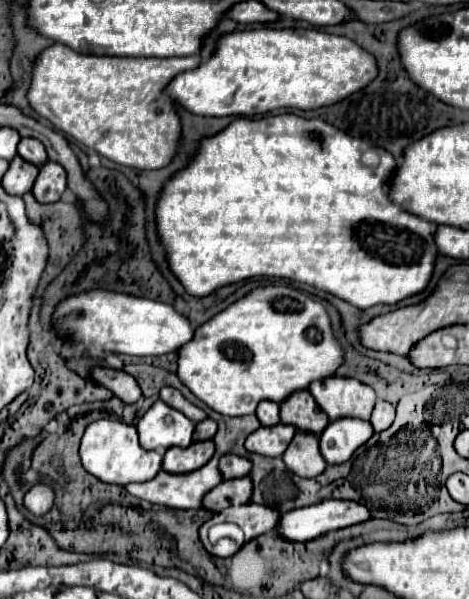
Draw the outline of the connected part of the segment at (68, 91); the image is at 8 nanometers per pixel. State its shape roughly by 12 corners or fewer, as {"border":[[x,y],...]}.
{"border":[[62,44],[26,100],[60,132],[164,168],[180,118],[162,92],[198,56],[118,58]]}

